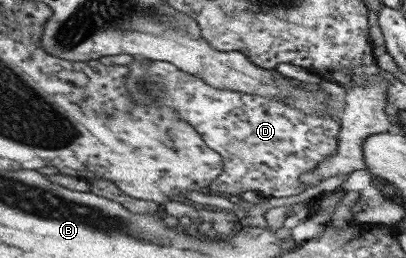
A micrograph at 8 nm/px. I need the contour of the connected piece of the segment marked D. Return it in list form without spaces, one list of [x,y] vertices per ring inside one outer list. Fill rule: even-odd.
[[[134,58],[126,66],[129,73],[123,86],[133,104],[171,108],[222,158],[222,172],[209,183],[211,192],[239,196],[253,190],[261,197],[273,198],[298,194],[305,190],[299,175],[313,171],[321,159],[335,152],[340,124],[323,112],[305,114],[283,100],[213,88],[165,61],[145,61],[143,65]]]

